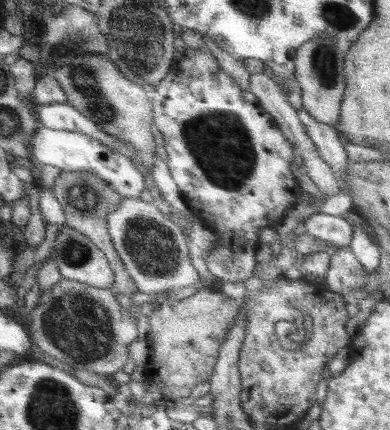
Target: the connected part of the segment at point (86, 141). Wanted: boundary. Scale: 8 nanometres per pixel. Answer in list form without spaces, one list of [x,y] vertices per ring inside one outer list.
[[[45,126],[40,127],[29,145],[29,155],[30,160],[34,160],[39,165],[54,165],[61,170],[65,171],[83,171],[94,176],[97,176],[102,185],[109,184],[109,187],[119,193],[123,198],[139,198],[140,194],[144,189],[144,176],[143,174],[134,166],[134,163],[129,157],[125,157],[119,152],[115,152],[109,148],[109,146],[103,146],[101,140],[93,138],[91,135],[83,134],[81,132],[67,131],[67,130],[55,130],[47,128]]]

